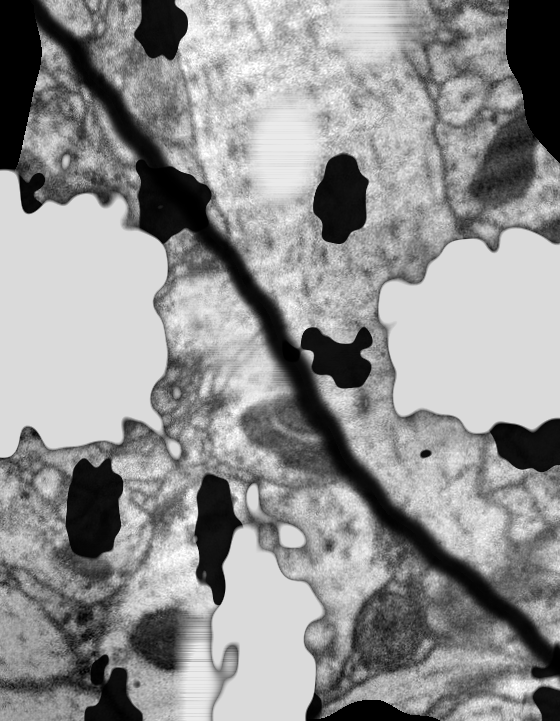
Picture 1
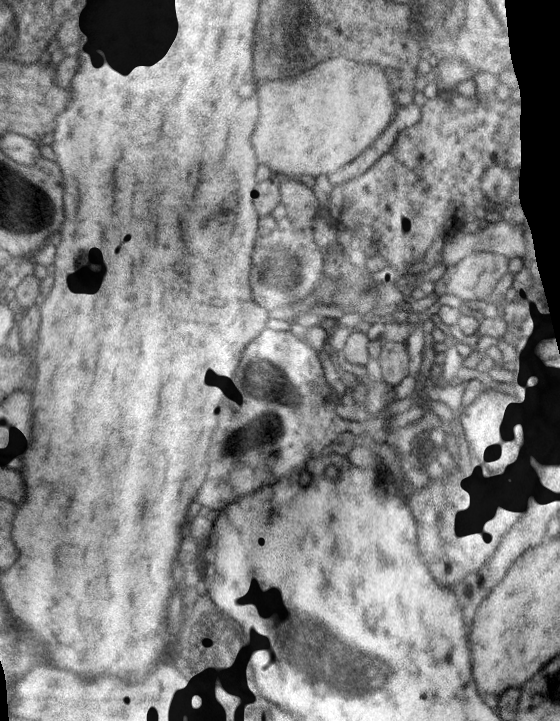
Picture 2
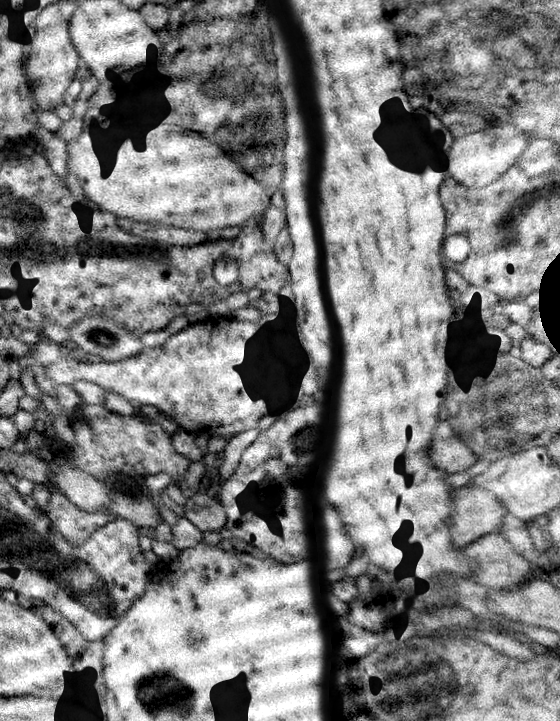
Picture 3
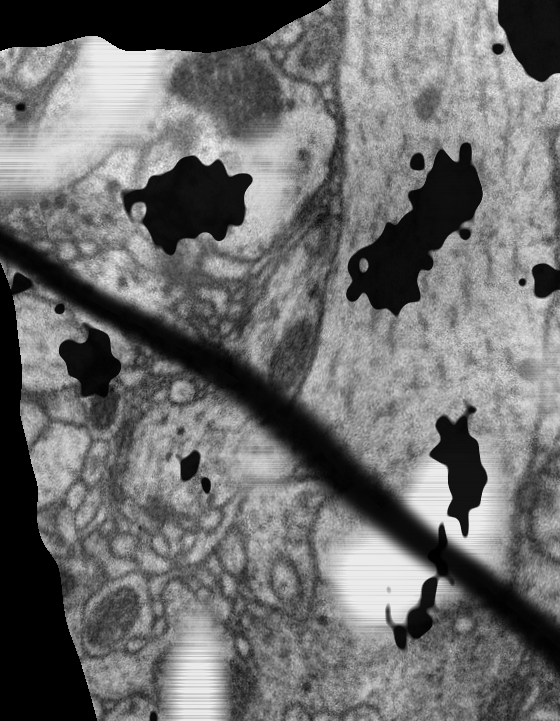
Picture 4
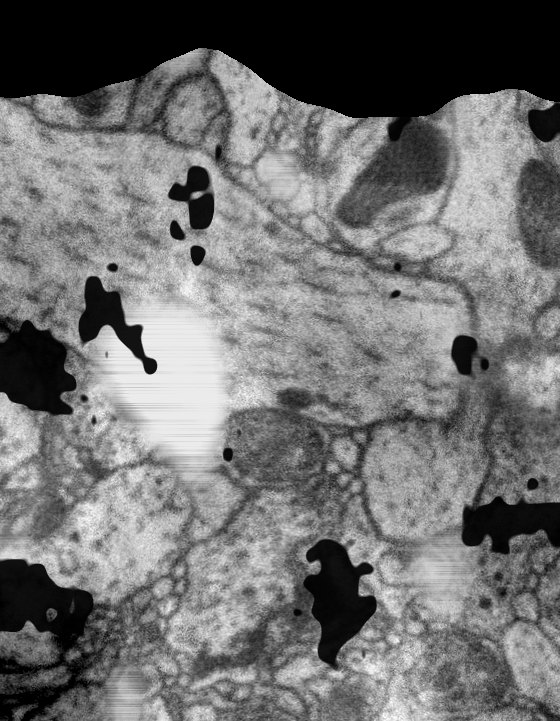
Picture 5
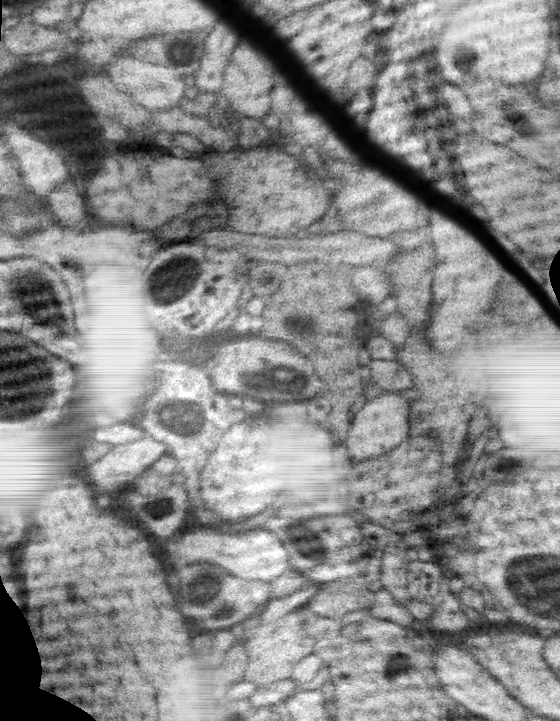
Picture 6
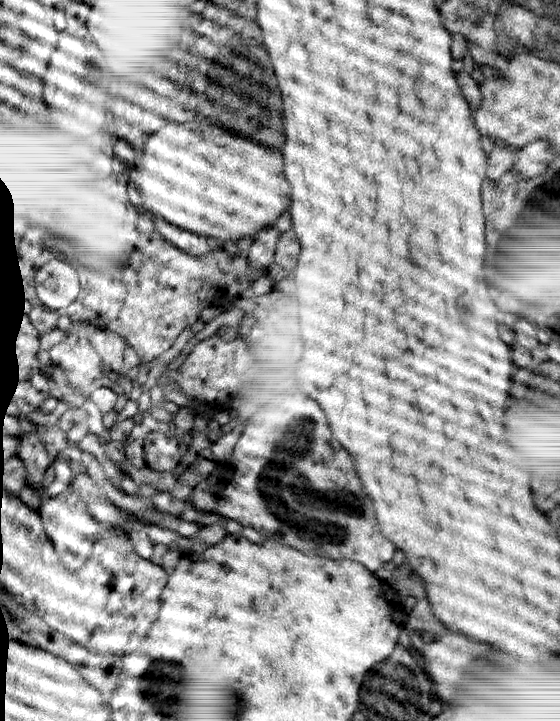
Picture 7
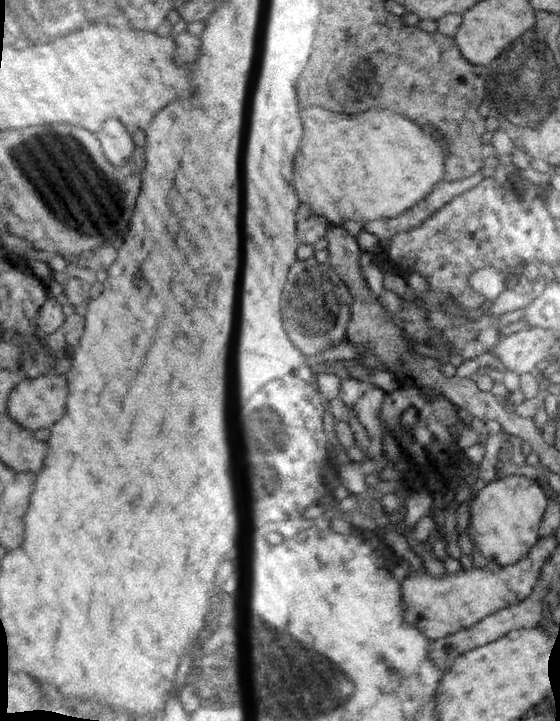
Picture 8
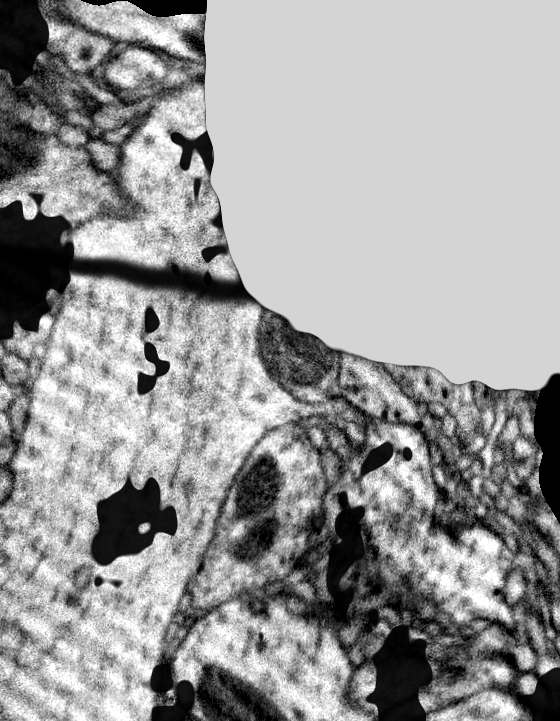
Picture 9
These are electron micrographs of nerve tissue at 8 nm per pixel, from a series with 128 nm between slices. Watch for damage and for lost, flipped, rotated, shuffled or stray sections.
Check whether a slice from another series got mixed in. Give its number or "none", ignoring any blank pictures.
6

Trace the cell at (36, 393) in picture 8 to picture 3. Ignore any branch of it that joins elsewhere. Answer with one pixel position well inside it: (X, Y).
(451, 455)

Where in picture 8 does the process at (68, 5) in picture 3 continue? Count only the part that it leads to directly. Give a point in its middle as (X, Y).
(530, 93)

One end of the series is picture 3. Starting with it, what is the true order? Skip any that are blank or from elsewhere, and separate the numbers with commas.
3, 1, 7, 2, 8, 9, 5, 4

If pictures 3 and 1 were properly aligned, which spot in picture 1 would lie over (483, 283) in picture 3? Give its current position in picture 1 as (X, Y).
(497, 217)

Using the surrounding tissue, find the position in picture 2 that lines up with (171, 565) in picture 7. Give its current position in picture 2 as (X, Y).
(406, 483)

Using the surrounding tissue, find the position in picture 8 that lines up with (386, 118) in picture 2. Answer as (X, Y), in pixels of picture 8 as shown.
(448, 180)

